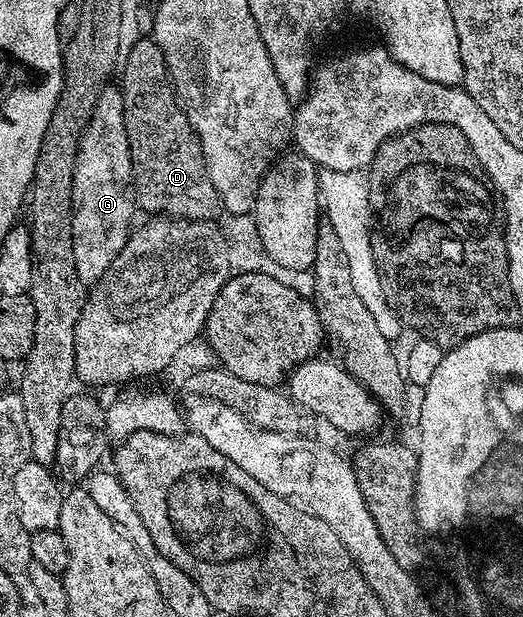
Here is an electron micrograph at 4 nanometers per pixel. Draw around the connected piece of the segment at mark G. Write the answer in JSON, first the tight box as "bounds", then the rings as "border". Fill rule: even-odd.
{"bounds":[71,85,135,284],"border":[[[106,85],[101,91],[95,110],[91,112],[83,136],[79,140],[79,152],[75,160],[75,176],[71,184],[73,215],[71,216],[71,236],[75,252],[75,272],[83,284],[94,284],[111,268],[111,260],[119,256],[123,244],[134,229],[135,191],[133,188],[133,165],[131,148],[127,144],[127,124],[123,116],[123,96],[116,85]]]}

